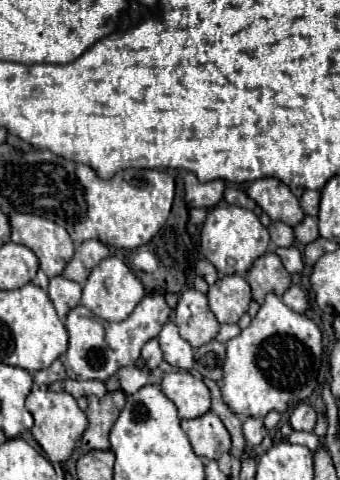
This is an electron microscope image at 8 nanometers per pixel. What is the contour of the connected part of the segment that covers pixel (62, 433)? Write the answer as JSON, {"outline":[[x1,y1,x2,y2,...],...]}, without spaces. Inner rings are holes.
{"outline":[[37,385,31,389,29,397,27,397,27,409,35,419,35,425,31,429,35,441,41,445,41,449,47,453,51,463,59,463,59,461,67,461,75,449,75,441,83,435,83,431,87,429,87,417,85,413,79,409,77,401,73,399,73,395,59,391,53,393,49,389,39,389]]}

